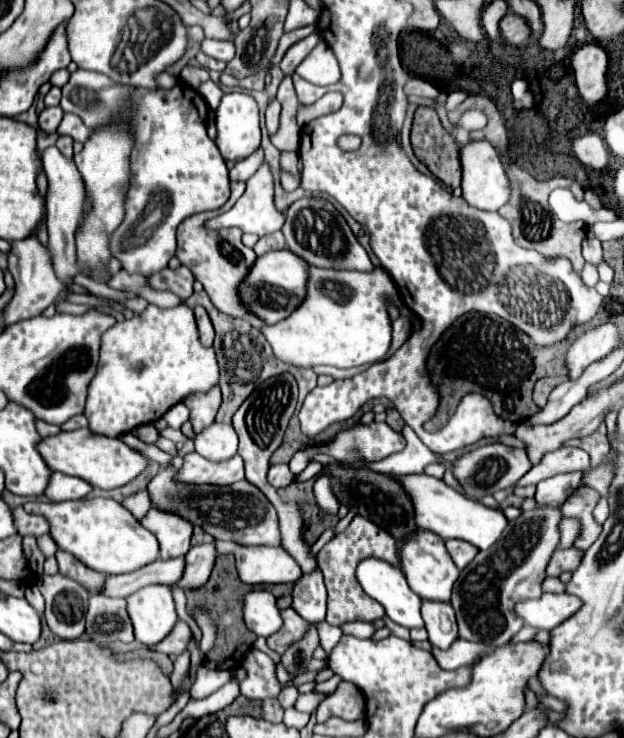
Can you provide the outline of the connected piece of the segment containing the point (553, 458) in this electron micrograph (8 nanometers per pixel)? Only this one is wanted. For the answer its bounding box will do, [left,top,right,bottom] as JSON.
[518,445,590,487]

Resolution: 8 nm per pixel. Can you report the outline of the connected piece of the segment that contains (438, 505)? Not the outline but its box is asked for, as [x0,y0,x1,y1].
[398,475,508,551]

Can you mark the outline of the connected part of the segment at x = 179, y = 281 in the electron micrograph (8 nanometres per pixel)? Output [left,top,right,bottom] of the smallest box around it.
[150,265,194,299]

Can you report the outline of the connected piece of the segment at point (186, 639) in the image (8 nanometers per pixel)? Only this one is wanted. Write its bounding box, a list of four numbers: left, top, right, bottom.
[154,623,192,653]

